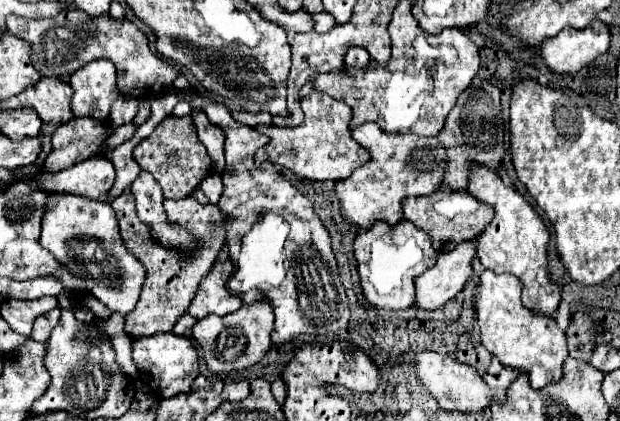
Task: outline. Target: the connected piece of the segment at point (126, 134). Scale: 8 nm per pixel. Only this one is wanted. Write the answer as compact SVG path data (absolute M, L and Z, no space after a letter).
M130 122L130 124L126 124L126 126L116 128L116 130L110 134L110 138L116 138L116 144L124 144L126 140L130 140L130 138L134 136L134 132L136 132L136 126L134 126L134 122Z

